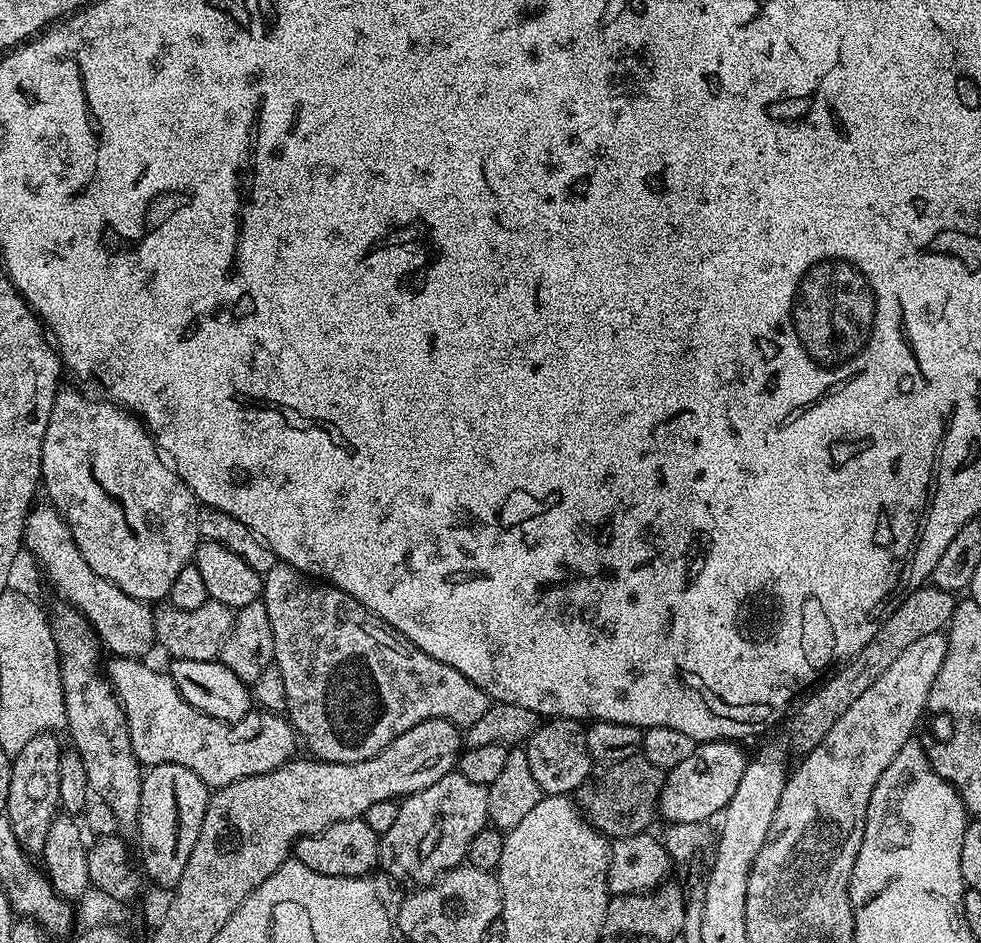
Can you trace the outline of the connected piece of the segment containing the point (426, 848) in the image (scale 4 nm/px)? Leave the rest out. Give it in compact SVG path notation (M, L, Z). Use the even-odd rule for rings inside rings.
M458 770L448 772L434 786L418 790L399 801L398 818L390 830L380 837L379 871L396 880L409 880L412 886L423 886L468 859L474 834L489 823L488 790L470 778L462 778Z

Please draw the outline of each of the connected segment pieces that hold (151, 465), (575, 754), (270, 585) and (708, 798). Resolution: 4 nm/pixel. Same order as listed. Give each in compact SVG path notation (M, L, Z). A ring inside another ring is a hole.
M57 391L56 401L50 410L50 422L46 426L46 438L42 442L42 454L40 455L42 488L43 491L44 488L48 491L49 497L47 496L47 499L52 507L60 511L60 517L72 528L74 542L78 542L78 550L82 550L82 558L86 558L86 563L90 565L90 570L94 570L94 574L102 574L102 578L114 582L114 586L118 586L118 590L130 594L130 598L135 600L145 602L163 601L168 595L170 586L174 586L174 578L178 578L178 573L186 565L193 563L196 555L196 545L202 539L198 501L192 495L190 489L185 486L184 481L166 463L165 457L157 449L155 439L148 433L143 423L131 412L117 406L115 403L107 403L99 404L96 400L87 400L80 392Z
M549 719L526 742L530 774L545 796L568 796L575 793L594 771L594 761L586 746L586 728L579 720Z
M277 562L263 577L262 599L266 614L270 614L270 630L274 630L274 666L285 680L286 719L315 759L343 764L362 762L374 758L398 734L418 726L418 722L442 718L467 726L486 714L488 695L478 690L470 678L458 674L454 666L430 658L342 589L317 582L283 562Z
M710 740L697 743L695 750L678 766L667 769L662 794L660 795L661 817L668 819L669 825L690 824L699 826L703 820L719 817L724 807L734 798L738 782L746 770L749 757L744 756L739 743L731 740Z

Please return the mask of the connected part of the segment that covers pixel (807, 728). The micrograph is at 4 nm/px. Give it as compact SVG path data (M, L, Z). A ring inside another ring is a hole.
M921 586L909 592L899 606L882 621L878 634L874 634L874 638L870 638L870 642L866 642L866 646L858 650L856 657L846 662L840 672L825 680L787 717L783 725L783 747L789 753L800 752L799 754L814 750L814 746L818 746L818 742L822 742L822 738L830 734L830 726L834 726L834 722L838 722L838 718L842 718L842 714L846 714L850 706L854 706L854 701L865 690L870 690L870 686L874 686L874 682L878 682L882 674L886 674L886 670L890 670L890 666L904 653L906 646L914 646L914 642L918 642L918 638L926 638L926 634L944 632L947 629L957 603L957 597L953 593L935 586Z

